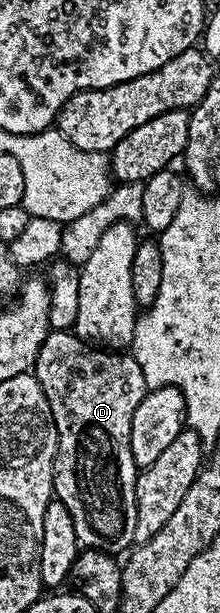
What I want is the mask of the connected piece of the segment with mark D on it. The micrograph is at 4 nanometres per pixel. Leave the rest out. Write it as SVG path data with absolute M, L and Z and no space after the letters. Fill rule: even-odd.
M51 330L45 336L35 357L33 373L49 400L51 415L57 428L59 447L55 453L53 494L73 516L73 528L83 550L105 550L112 556L122 555L133 546L133 528L137 525L135 479L137 467L133 460L131 429L133 412L148 391L141 364L127 352L108 352L82 342L74 332Z

